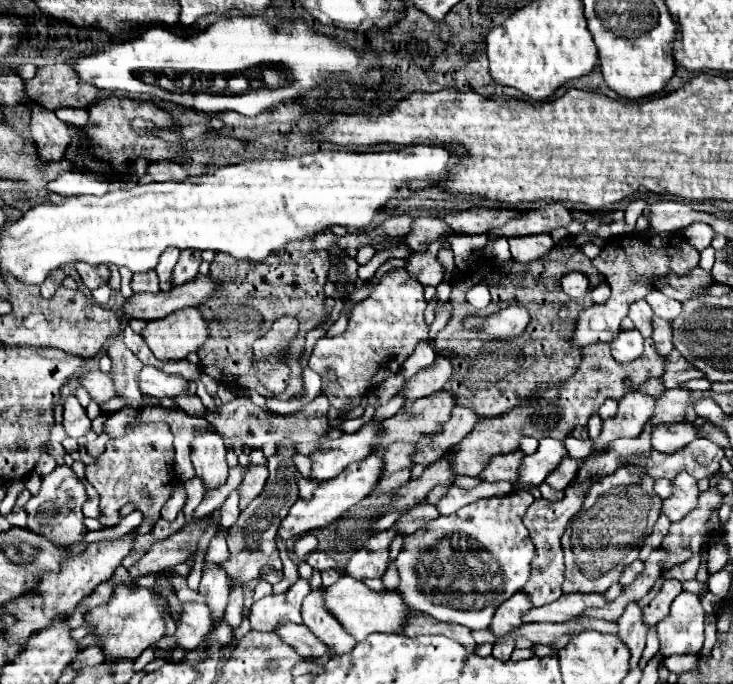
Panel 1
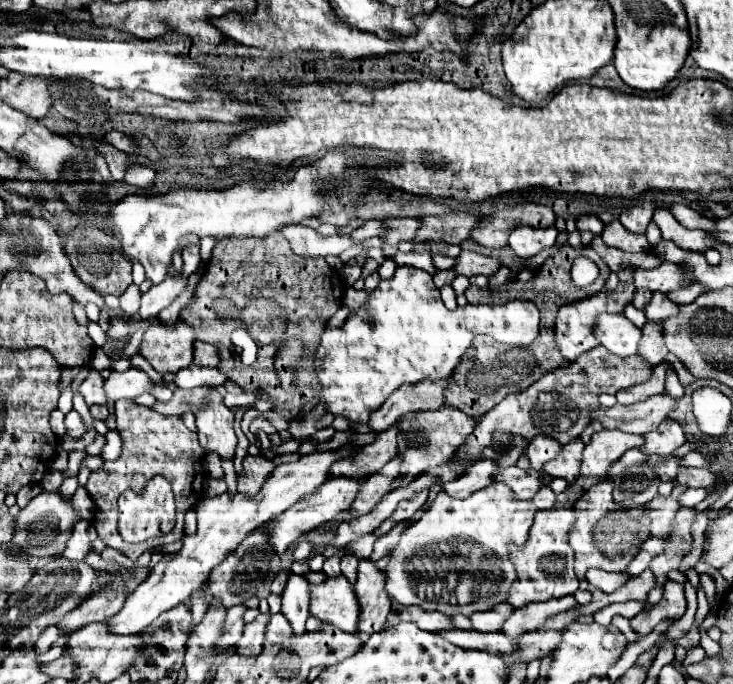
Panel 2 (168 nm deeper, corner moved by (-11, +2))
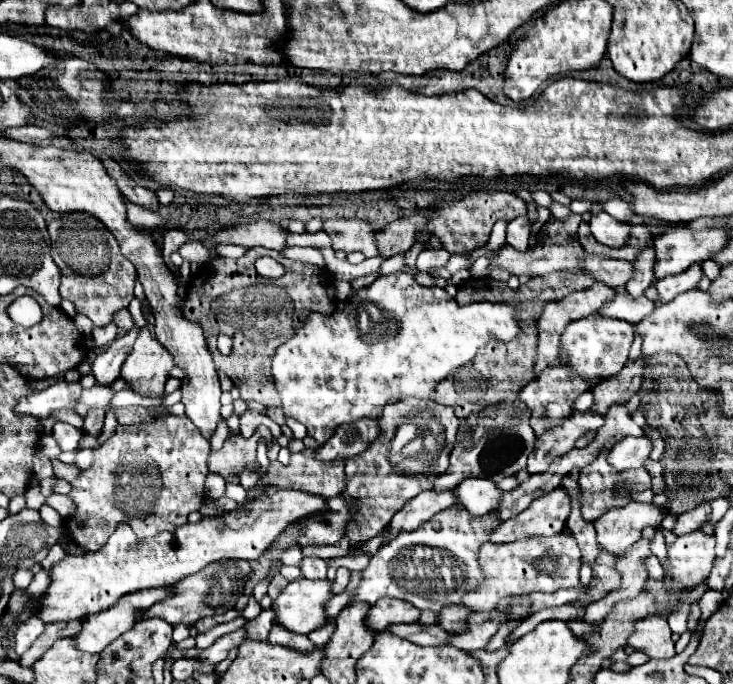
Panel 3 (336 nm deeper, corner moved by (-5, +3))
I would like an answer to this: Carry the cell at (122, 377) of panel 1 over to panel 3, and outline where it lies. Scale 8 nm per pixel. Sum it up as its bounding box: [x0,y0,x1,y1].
[67,415,209,551]

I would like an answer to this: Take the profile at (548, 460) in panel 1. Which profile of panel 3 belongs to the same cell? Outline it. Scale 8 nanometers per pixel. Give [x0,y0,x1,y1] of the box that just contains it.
[455,477,503,515]

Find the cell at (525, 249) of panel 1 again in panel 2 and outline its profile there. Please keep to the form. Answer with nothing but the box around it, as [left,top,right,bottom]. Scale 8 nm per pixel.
[509,226,557,258]

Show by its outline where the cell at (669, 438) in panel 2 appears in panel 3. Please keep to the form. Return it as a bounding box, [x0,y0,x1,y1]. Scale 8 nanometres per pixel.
[609,435,653,469]

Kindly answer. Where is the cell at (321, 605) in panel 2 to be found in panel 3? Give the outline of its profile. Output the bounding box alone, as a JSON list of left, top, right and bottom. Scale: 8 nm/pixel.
[273,579,333,633]

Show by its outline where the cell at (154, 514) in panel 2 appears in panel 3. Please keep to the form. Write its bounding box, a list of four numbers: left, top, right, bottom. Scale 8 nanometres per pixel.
[37,489,327,623]

